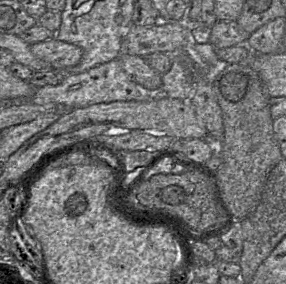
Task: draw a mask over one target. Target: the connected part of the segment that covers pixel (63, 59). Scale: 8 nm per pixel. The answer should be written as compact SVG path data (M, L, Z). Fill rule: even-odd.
M53 37L30 45L32 53L51 64L54 69L66 70L76 66L82 58L82 49Z

